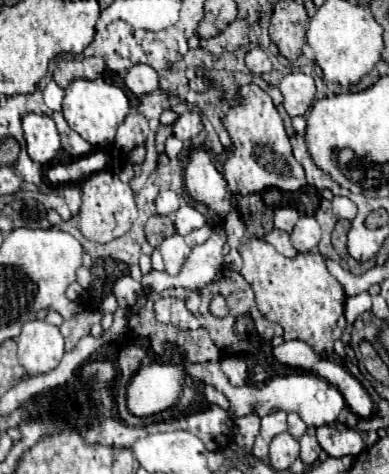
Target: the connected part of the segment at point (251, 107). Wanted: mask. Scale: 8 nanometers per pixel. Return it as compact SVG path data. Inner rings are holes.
M246 85L240 87L240 97L242 103L232 107L224 119L224 125L234 145L232 155L224 163L224 179L228 183L228 189L234 195L260 193L268 187L276 187L282 191L302 189L306 185L304 169L292 155L290 139L284 131L282 117L278 115L268 93L256 85Z

